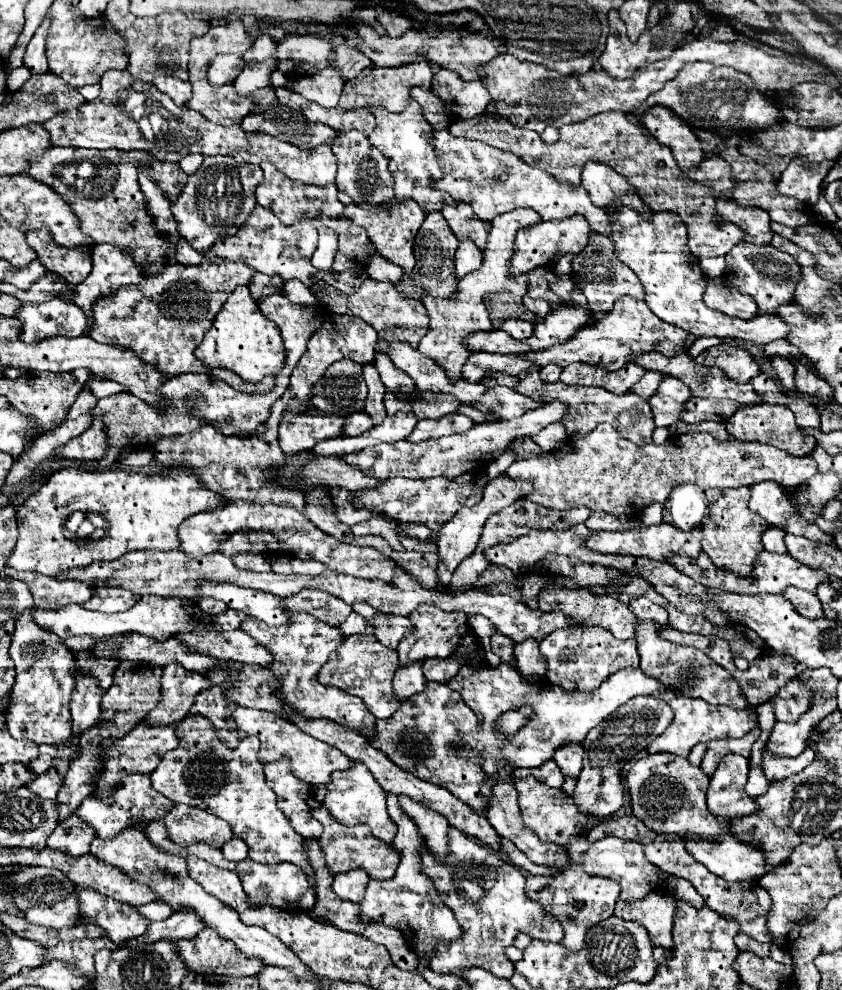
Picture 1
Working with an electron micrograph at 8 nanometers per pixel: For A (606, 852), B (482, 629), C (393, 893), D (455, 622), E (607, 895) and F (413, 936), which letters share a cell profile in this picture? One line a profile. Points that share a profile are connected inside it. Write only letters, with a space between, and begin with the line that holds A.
A
B
C F
D
E

